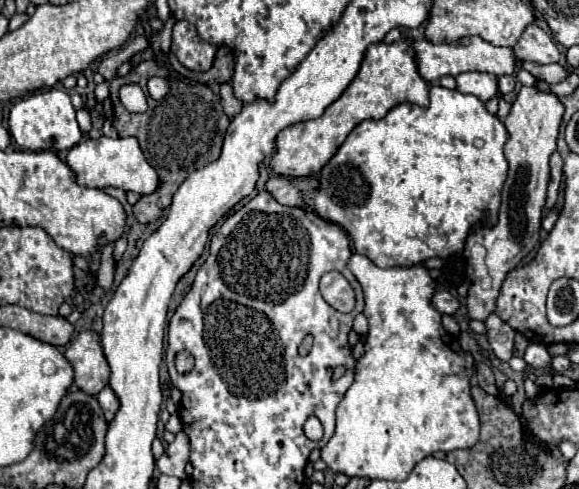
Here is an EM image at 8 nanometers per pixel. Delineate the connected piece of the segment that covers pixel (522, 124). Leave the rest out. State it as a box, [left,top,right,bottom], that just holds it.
[465,87,563,321]

